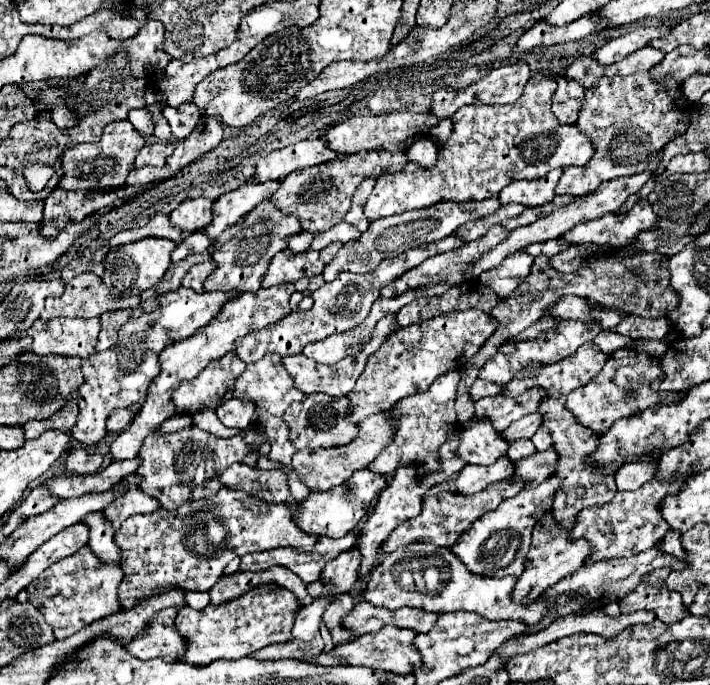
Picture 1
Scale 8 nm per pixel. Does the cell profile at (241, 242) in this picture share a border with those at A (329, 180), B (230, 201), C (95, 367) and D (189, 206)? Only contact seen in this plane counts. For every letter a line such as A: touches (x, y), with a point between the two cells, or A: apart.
A: touches (287, 213)
B: touches (256, 206)
C: touches (220, 291)
D: apart

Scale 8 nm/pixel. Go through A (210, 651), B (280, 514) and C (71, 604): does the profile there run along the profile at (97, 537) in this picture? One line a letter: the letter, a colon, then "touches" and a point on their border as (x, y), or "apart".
A: apart
B: touches (117, 546)
C: touches (99, 558)

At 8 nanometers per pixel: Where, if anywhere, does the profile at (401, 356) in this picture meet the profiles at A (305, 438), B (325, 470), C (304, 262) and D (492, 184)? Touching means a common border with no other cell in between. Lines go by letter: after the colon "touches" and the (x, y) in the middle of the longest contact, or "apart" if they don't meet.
A: touches (349, 409)
B: touches (371, 415)
C: apart
D: apart

